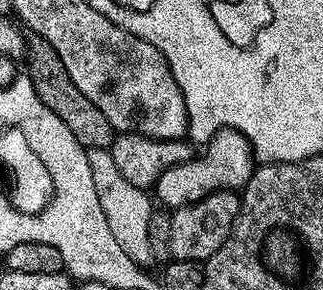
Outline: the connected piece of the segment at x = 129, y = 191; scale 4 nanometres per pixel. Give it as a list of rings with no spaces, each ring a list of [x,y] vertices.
[[[90,148],[87,149],[87,153],[90,175],[94,178],[94,190],[98,190],[98,202],[102,202],[102,214],[106,214],[106,226],[110,226],[110,234],[114,234],[118,246],[122,246],[126,258],[141,266],[151,265],[153,258],[146,226],[150,222],[154,204],[149,193],[145,189],[134,186],[134,182],[126,182],[126,178],[122,178],[122,173],[118,170],[109,149]]]

